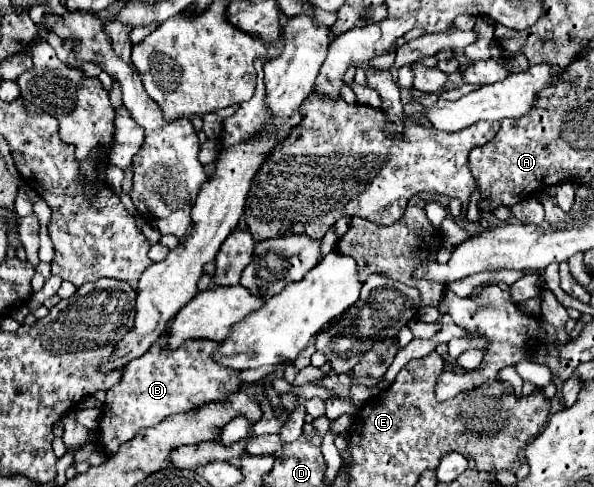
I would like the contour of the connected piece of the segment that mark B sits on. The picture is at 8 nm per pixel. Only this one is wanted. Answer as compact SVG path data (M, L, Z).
M161 333L151 349L125 365L123 381L107 391L103 417L99 423L99 443L105 455L115 455L119 445L131 441L141 429L157 425L169 415L189 413L209 403L223 403L241 387L241 371L223 367L213 359L219 341L187 339L177 349L163 347L167 333Z

